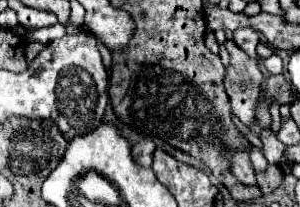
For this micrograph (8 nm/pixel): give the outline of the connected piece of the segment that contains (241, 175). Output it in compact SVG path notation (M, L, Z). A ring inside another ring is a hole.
M236 151L232 155L232 173L240 183L246 183L246 185L256 185L258 183L256 173L252 169L252 161L250 161L248 153L244 153L244 151Z

